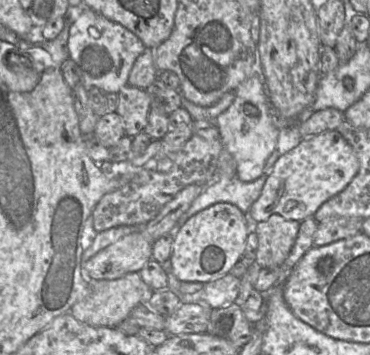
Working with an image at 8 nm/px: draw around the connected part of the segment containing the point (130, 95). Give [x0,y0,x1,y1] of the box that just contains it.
[116,85,151,138]

